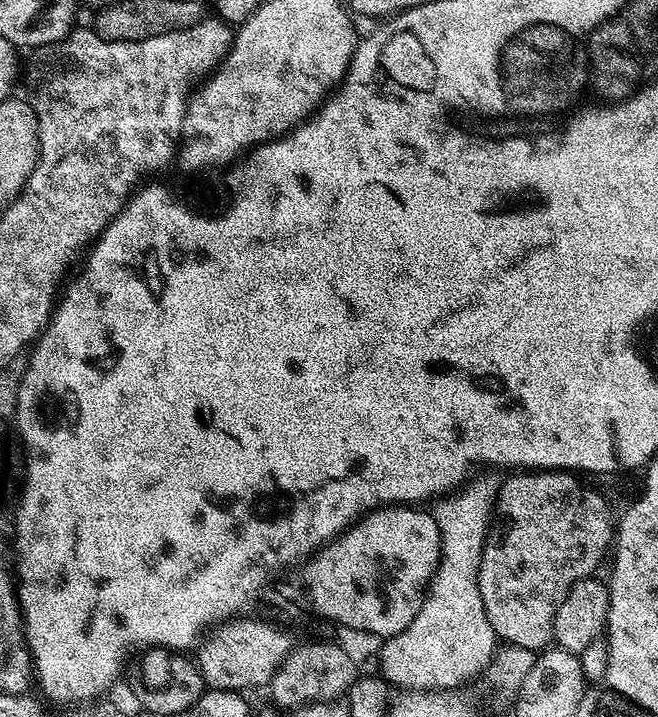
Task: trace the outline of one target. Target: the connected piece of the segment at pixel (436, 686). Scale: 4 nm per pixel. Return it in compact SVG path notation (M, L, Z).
M484 475L488 476L482 477L481 480L473 479L459 490L435 501L434 515L440 531L440 565L436 567L436 575L429 583L422 606L414 614L414 622L410 622L410 626L406 626L402 634L389 636L381 643L384 645L380 648L378 672L393 689L409 692L460 690L467 680L474 679L479 672L481 675L487 669L497 651L498 641L486 618L486 610L482 606L478 574L484 553L484 543L494 519L496 494L500 490L501 481L492 477L495 475Z

